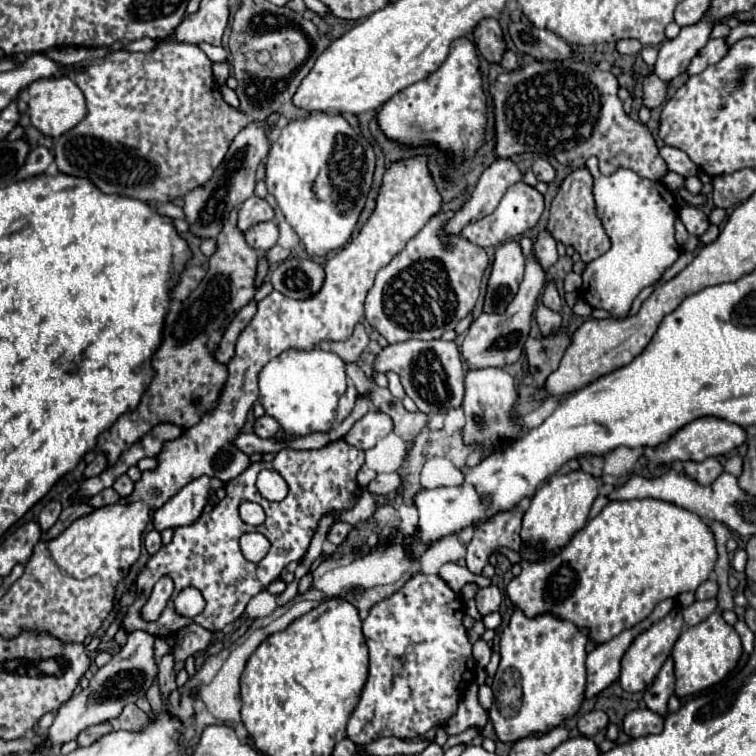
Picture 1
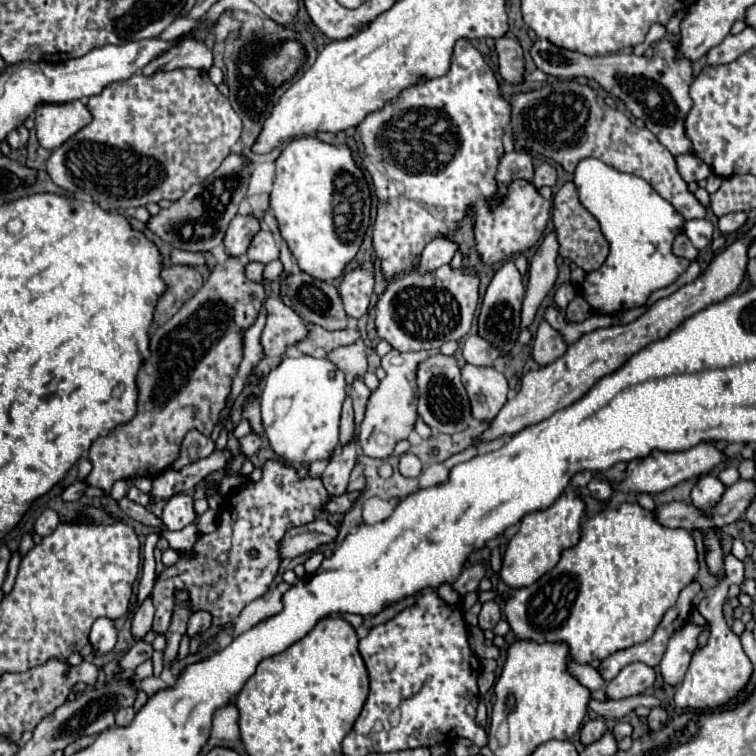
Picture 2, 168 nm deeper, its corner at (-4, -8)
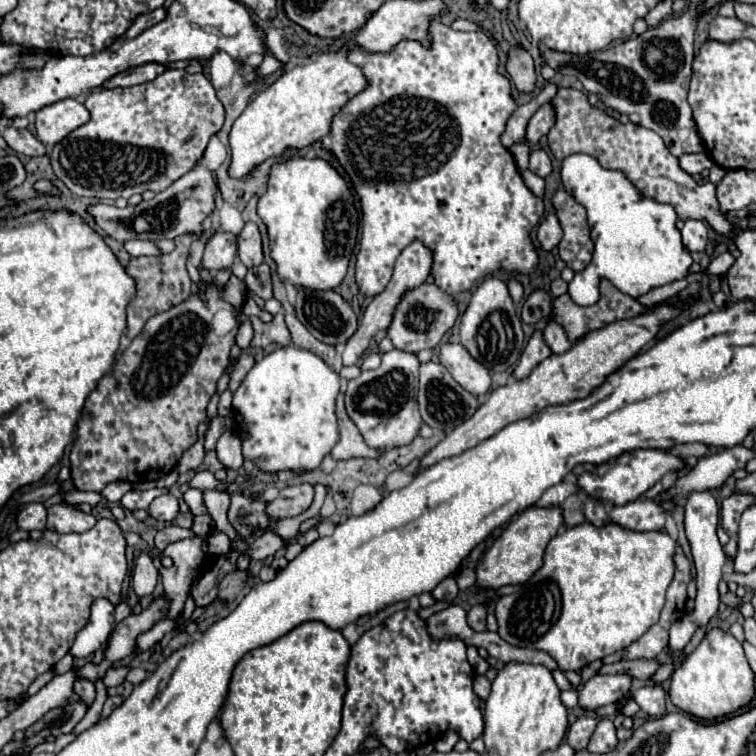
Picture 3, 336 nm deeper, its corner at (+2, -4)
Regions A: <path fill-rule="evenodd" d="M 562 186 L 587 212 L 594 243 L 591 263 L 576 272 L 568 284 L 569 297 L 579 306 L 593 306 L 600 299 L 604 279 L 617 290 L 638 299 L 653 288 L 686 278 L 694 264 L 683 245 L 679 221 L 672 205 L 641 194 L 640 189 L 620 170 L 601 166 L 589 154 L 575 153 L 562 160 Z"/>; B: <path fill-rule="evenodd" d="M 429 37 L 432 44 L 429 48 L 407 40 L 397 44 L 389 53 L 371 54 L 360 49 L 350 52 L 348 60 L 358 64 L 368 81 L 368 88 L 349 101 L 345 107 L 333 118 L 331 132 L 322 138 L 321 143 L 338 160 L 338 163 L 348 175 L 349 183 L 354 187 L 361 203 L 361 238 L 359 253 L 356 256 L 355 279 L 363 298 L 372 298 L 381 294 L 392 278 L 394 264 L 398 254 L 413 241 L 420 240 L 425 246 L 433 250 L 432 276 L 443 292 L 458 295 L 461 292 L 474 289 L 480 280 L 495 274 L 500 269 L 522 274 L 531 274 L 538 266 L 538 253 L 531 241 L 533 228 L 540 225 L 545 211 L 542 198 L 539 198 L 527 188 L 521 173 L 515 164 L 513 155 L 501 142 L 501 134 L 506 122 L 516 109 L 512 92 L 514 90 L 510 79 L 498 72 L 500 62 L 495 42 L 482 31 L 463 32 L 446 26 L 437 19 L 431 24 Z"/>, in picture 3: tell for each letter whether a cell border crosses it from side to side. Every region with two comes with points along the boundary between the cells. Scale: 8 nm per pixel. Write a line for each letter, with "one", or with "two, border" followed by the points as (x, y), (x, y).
A: one
B: one

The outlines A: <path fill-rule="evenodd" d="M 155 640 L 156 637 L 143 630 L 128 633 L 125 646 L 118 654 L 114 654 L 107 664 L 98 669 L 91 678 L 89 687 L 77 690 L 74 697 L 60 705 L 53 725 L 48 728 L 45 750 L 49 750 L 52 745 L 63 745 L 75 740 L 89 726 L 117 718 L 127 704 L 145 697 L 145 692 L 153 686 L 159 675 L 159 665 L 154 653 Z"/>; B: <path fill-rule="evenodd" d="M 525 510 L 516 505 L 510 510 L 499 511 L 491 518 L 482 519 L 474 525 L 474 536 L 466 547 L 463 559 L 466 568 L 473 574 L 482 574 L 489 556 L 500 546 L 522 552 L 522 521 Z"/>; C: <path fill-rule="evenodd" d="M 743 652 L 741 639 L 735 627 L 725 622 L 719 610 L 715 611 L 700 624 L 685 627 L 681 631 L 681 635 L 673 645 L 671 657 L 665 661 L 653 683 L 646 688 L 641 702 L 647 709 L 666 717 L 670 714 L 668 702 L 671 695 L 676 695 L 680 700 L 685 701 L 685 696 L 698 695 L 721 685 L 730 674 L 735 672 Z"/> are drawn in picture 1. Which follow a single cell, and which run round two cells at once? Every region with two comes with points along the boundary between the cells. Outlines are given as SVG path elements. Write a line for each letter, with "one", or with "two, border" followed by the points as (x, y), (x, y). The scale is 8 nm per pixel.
A: one
B: one
C: two, border (671, 657), (674, 675), (674, 694)

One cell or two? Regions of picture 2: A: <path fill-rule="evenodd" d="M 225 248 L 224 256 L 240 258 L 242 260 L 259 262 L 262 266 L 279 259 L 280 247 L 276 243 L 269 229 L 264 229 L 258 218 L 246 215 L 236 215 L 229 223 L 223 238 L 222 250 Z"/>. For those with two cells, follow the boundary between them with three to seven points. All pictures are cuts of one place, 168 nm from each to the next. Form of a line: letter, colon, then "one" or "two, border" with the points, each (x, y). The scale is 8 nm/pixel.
A: two, border (262, 228), (250, 240), (245, 252), (245, 259)

